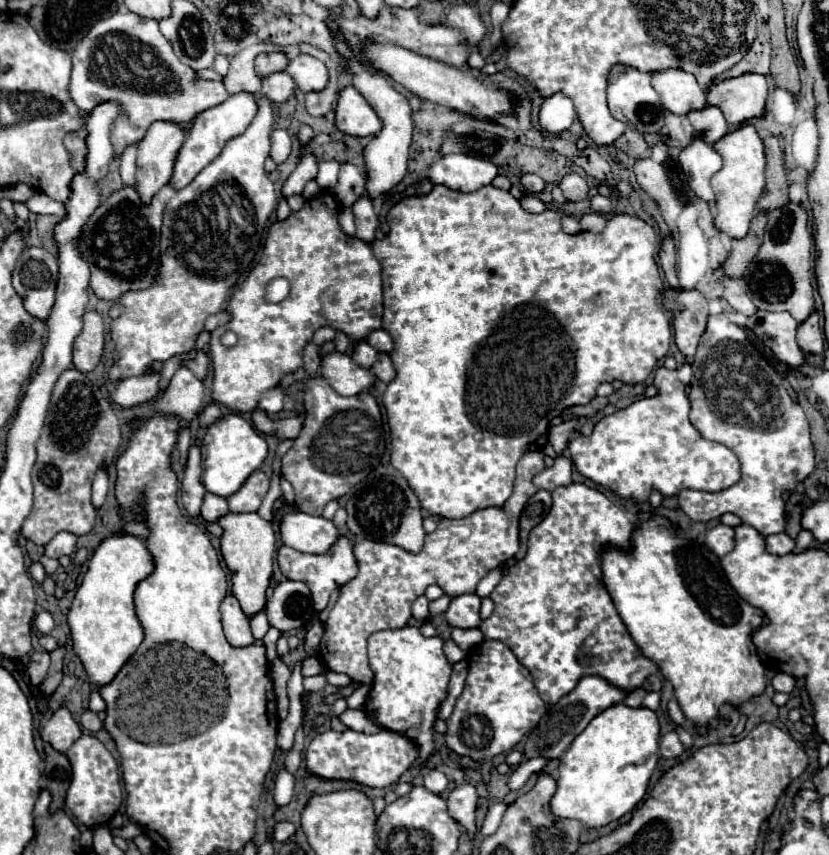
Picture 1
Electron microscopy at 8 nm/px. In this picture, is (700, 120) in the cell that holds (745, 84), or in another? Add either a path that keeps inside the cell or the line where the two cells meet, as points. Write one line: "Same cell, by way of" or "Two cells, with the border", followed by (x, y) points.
Two cells, with the border (707, 106), (718, 107), (718, 109), (720, 109), (720, 111), (722, 111), (722, 113), (724, 114), (727, 124), (731, 128)

